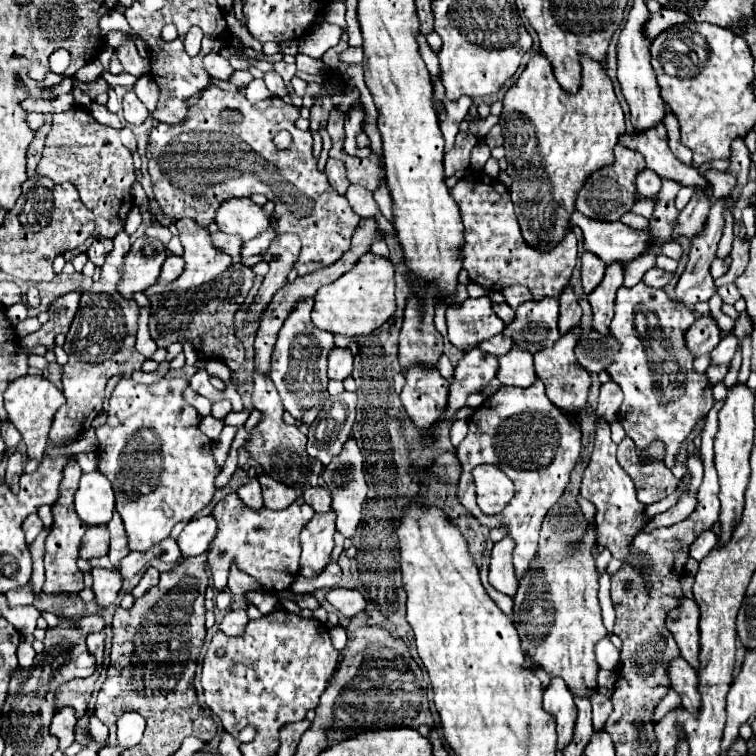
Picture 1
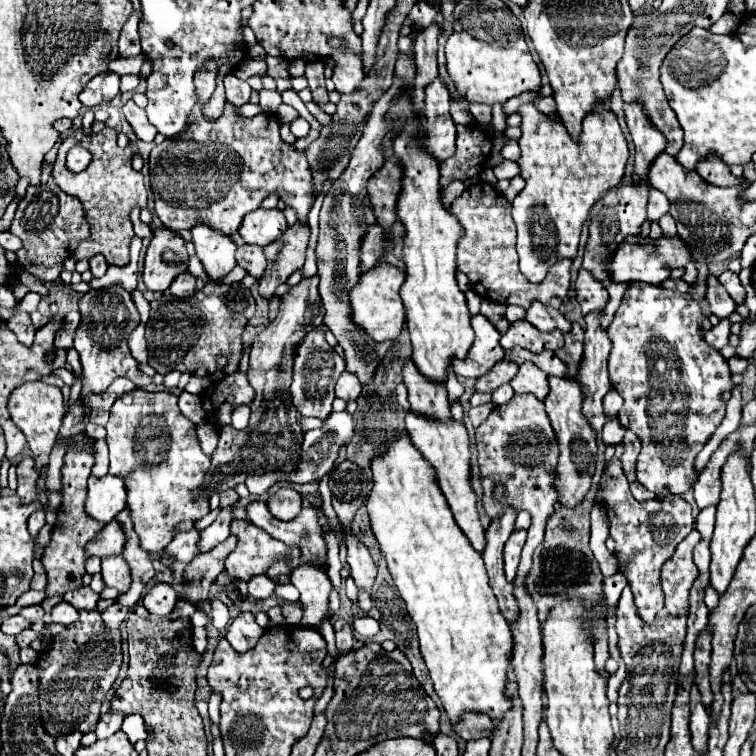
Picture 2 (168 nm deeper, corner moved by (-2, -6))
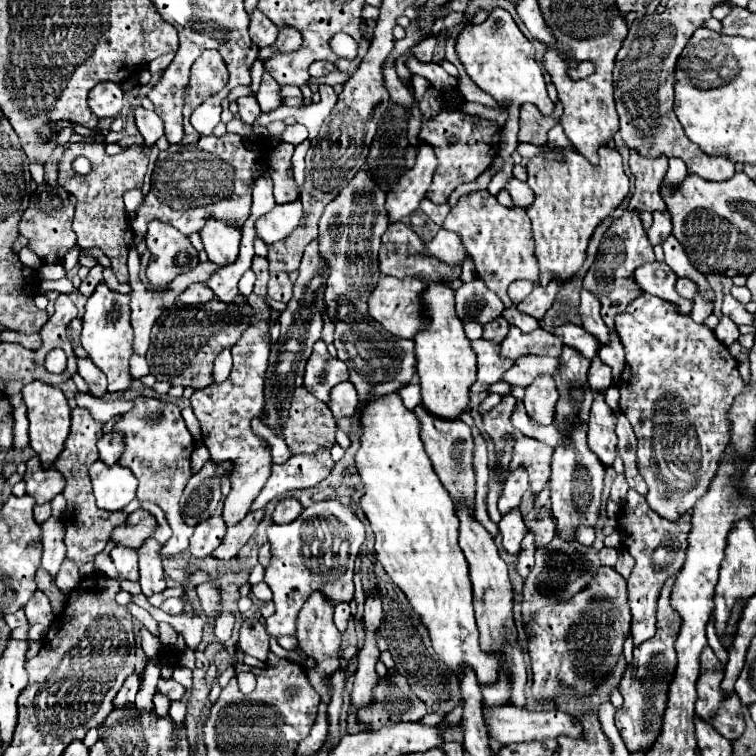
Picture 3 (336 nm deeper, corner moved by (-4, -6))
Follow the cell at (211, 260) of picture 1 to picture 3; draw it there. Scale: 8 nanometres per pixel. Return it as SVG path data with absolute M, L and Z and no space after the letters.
M215 219L209 221L201 229L201 239L205 245L205 253L209 255L209 261L215 263L217 267L225 267L235 263L239 255L239 241L241 241L241 231L235 227L229 227L225 223L217 223Z

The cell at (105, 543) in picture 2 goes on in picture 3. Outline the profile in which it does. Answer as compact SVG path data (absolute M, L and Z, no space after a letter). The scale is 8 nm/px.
M137 509L135 513L131 513L127 517L127 521L123 525L119 525L113 531L111 541L115 545L137 549L137 547L141 547L141 539L151 537L153 527L155 527L155 517L151 513L147 513L145 509Z

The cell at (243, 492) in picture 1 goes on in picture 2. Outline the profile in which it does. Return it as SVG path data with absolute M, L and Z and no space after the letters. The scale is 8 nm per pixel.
M263 501L249 503L247 515L253 525L265 529L271 537L287 543L289 547L299 547L303 551L303 559L299 559L299 565L315 563L317 567L329 567L323 527L319 525L319 515L311 505L303 505L297 519L293 519L291 523L275 519Z

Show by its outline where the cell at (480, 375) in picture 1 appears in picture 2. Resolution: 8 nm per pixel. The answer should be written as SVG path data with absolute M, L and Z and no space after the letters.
M499 361L487 375L483 375L483 377L477 379L475 389L477 391L495 391L499 385L509 383L515 377L517 371L519 371L519 365L517 363Z

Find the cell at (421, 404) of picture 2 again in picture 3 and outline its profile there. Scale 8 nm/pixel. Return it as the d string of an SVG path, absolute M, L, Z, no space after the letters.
M417 405L413 411L421 423L421 439L425 443L425 451L433 463L433 469L437 471L441 483L445 483L445 489L449 491L451 499L455 503L467 501L473 509L473 497L475 497L475 473L473 473L473 437L471 429L461 419L443 419L433 413L429 413L425 407Z

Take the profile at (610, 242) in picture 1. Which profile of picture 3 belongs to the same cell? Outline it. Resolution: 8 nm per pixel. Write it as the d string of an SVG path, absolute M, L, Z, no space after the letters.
M663 261L643 263L641 267L635 269L633 279L637 281L637 285L643 291L649 291L651 295L657 295L669 303L677 303L677 307L681 307L681 311L685 311L687 315L691 313L691 301L681 299L677 295L677 291L675 291L677 275L673 273L673 269L667 263L663 263Z

